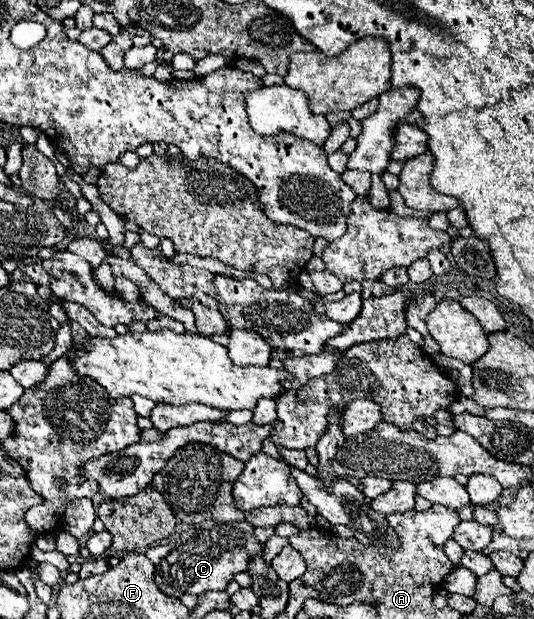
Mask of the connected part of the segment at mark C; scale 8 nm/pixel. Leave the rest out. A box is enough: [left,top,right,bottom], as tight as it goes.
[146,521,262,597]

